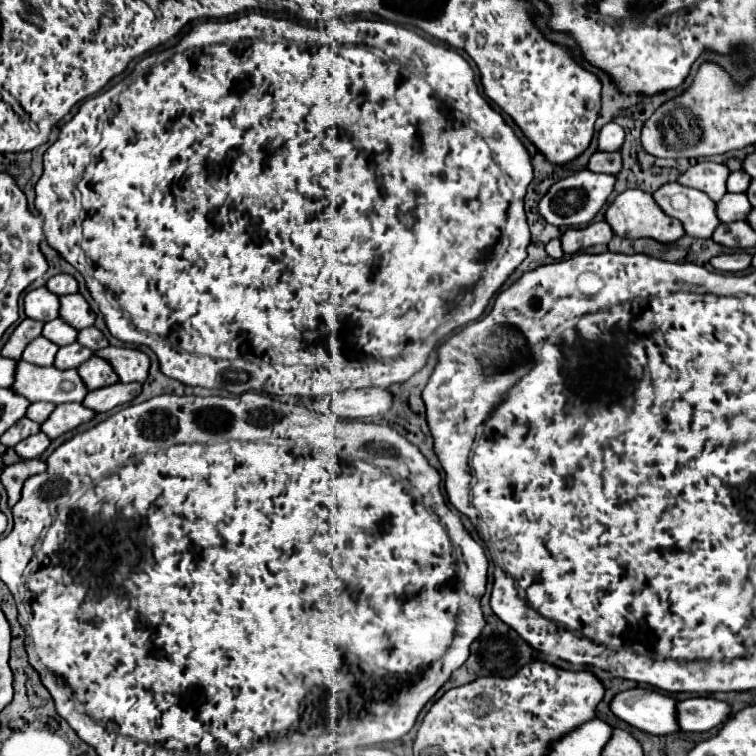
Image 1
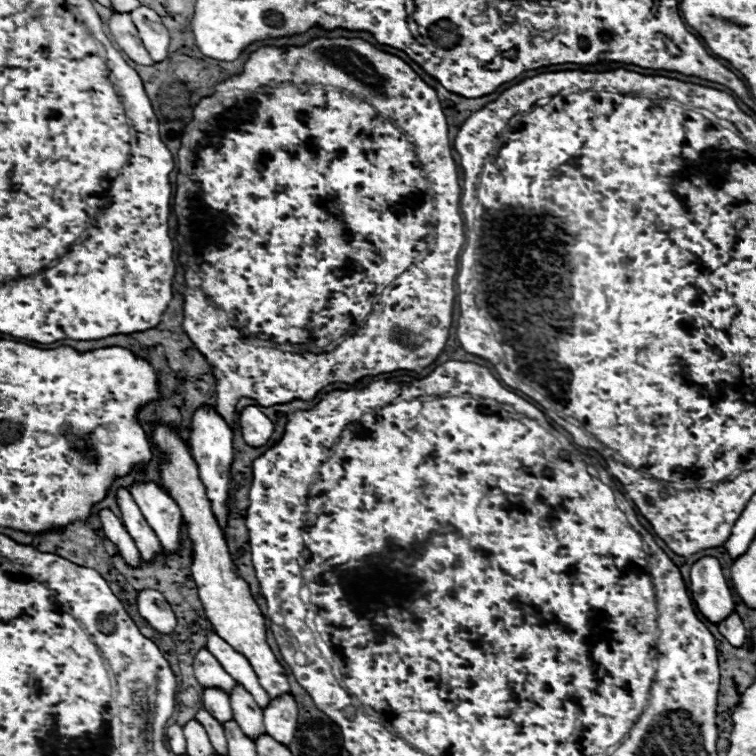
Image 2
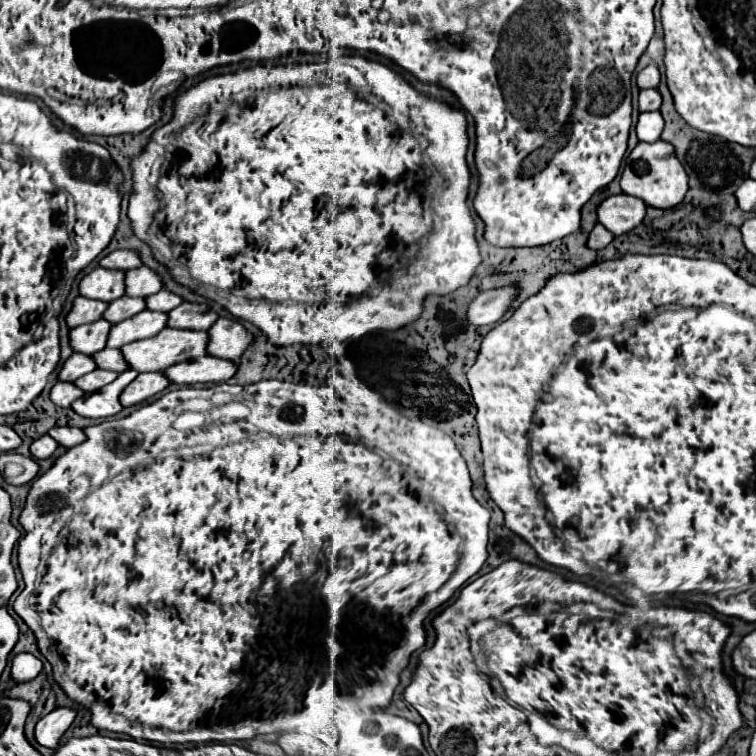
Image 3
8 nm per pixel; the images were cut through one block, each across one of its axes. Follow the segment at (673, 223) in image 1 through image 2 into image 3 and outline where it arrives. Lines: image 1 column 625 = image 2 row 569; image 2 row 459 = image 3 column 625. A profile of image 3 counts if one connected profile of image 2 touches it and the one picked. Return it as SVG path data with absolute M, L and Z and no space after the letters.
M666 140L658 142L640 142L626 158L626 166L622 170L620 186L624 194L638 196L646 204L654 208L672 208L682 202L684 194L688 192L688 174L680 164L674 148Z

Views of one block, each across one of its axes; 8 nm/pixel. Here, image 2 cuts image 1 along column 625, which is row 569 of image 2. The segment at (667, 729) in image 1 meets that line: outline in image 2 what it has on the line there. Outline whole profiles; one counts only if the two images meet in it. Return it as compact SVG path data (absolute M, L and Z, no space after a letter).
M704 556L692 566L690 592L696 608L712 624L720 624L720 620L726 620L734 612L732 592L726 584L720 562L712 556Z

